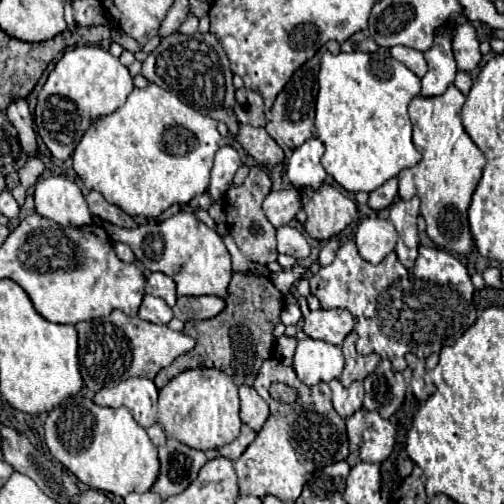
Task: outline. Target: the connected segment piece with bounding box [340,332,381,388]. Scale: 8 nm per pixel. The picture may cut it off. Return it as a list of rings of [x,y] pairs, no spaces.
[[[350,332],[342,344],[344,350],[344,372],[340,376],[340,382],[348,388],[354,381],[363,381],[368,374],[374,372],[380,363],[381,357],[378,354],[360,355],[356,352],[354,344],[358,340],[356,332]]]

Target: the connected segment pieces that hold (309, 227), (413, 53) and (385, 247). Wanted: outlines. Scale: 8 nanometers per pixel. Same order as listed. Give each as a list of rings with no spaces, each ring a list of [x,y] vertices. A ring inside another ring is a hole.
[[[322,184],[318,190],[304,188],[300,198],[306,212],[304,230],[316,240],[328,240],[340,234],[358,216],[356,202],[330,184]]]
[[[394,46],[394,48],[390,50],[390,54],[392,54],[396,60],[400,60],[406,68],[410,68],[418,78],[422,78],[422,76],[426,74],[426,70],[428,70],[426,60],[424,60],[424,56],[422,56],[420,50],[406,48],[406,46]]]
[[[364,218],[358,224],[356,246],[360,256],[370,264],[382,262],[384,256],[394,250],[396,240],[396,228],[384,218]]]

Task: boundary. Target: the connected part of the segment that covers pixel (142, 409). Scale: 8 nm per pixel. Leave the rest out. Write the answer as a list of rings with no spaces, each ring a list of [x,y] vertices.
[[[128,378],[118,386],[102,388],[100,392],[96,392],[94,402],[98,406],[108,406],[108,408],[126,406],[130,412],[134,412],[132,414],[134,420],[144,428],[152,426],[158,420],[156,416],[158,390],[154,382],[148,378]]]

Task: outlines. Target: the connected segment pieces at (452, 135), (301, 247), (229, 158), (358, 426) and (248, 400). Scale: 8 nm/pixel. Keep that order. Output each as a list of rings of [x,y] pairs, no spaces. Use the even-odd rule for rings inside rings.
[[[454,84],[448,86],[448,90],[440,96],[432,96],[432,98],[424,98],[424,96],[416,96],[410,106],[408,106],[408,114],[410,120],[414,124],[414,132],[412,132],[412,142],[414,146],[420,150],[422,154],[422,162],[418,162],[412,168],[406,168],[398,174],[400,180],[400,188],[398,194],[400,198],[408,200],[410,196],[418,196],[422,200],[420,204],[420,216],[426,220],[426,232],[428,236],[438,244],[438,246],[446,246],[446,250],[458,252],[458,254],[468,254],[472,250],[472,236],[468,230],[468,206],[472,200],[472,192],[476,190],[476,184],[482,176],[482,170],[486,166],[486,158],[484,154],[478,150],[478,146],[470,140],[470,136],[466,134],[464,126],[462,126],[462,106],[466,102],[466,94],[462,94]]]
[[[282,226],[276,230],[276,240],[278,240],[278,252],[294,256],[296,260],[302,260],[310,254],[310,246],[306,238],[292,226]]]
[[[222,146],[216,152],[214,168],[212,168],[212,182],[210,182],[210,188],[208,188],[208,192],[212,194],[214,200],[218,200],[218,196],[226,192],[226,188],[232,184],[232,178],[242,164],[244,162],[242,162],[238,150],[232,148],[232,146]]]
[[[364,410],[354,412],[354,414],[346,420],[346,428],[348,428],[348,438],[350,438],[350,452],[356,454],[356,452],[358,452],[360,438],[362,438],[362,430],[364,430]]]
[[[240,386],[240,418],[256,432],[268,418],[268,404],[252,386]]]

